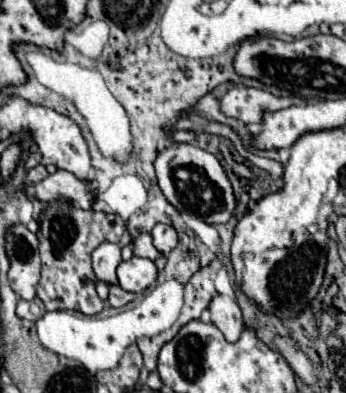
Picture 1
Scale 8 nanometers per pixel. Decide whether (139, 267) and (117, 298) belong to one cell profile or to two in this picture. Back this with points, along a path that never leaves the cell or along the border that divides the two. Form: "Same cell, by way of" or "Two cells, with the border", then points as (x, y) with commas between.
Two cells, with the border (118, 283), (118, 285), (123, 290), (135, 294)

